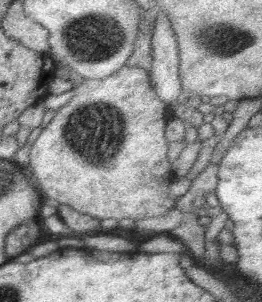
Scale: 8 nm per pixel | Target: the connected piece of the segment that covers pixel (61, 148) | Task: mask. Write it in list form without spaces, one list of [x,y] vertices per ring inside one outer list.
[[[124,65],[112,76],[84,79],[73,90],[74,96],[58,108],[29,150],[26,171],[40,183],[43,195],[86,216],[100,221],[114,218],[122,224],[158,217],[175,208],[176,198],[170,195],[169,186],[176,176],[168,161],[170,142],[166,137],[166,122],[174,113],[158,98],[149,70]]]

